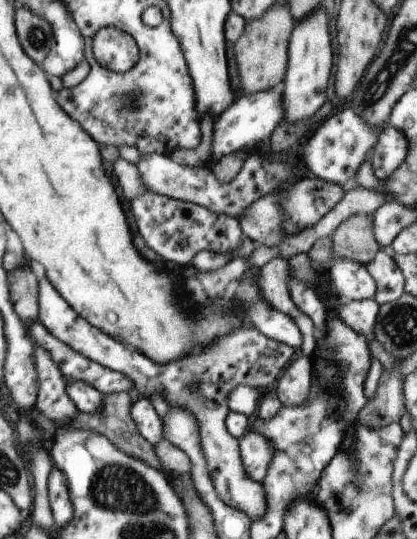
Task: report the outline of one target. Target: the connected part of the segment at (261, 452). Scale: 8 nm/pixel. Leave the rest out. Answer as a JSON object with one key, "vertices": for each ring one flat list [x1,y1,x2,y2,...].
{"vertices":[[247,432,239,440,239,458,245,478,261,484,271,458,271,446,267,446,267,440,263,440,259,434]]}

